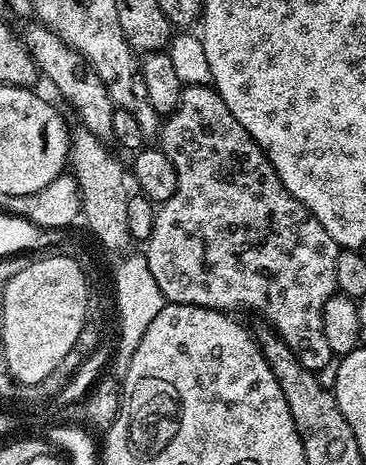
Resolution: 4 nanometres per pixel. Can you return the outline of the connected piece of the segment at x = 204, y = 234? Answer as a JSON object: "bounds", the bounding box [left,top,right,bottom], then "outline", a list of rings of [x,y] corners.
{"bounds":[145,85,340,372],"outline":[[[184,85],[182,87],[178,106],[162,119],[157,146],[158,149],[165,152],[165,156],[169,156],[173,168],[177,168],[177,192],[173,192],[173,196],[169,196],[169,200],[162,202],[156,209],[153,232],[147,237],[145,243],[149,272],[153,272],[153,280],[157,280],[157,288],[161,288],[164,299],[168,303],[204,306],[210,310],[224,312],[235,312],[238,306],[243,310],[252,310],[253,313],[263,317],[260,319],[275,330],[281,336],[281,340],[285,340],[285,344],[289,344],[293,356],[297,356],[297,360],[305,369],[322,372],[327,365],[330,367],[333,355],[329,343],[325,340],[325,328],[321,328],[321,312],[325,308],[325,300],[329,300],[329,296],[336,293],[335,265],[340,247],[336,246],[335,241],[329,236],[329,232],[325,232],[325,228],[321,228],[321,224],[312,216],[309,208],[305,208],[305,204],[301,204],[301,200],[297,200],[286,190],[262,148],[251,139],[249,132],[245,132],[245,128],[241,128],[237,116],[233,116],[233,112],[229,112],[225,100],[221,100],[219,93],[210,85]]]}

